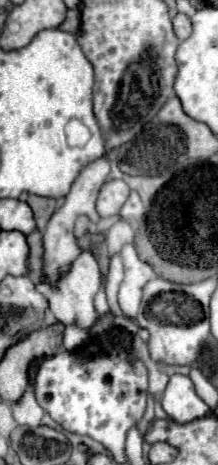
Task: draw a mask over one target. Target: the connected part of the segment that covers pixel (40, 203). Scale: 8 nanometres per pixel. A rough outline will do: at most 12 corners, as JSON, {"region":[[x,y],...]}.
{"region":[[28,195],[38,229],[44,231],[56,211],[56,199]]}

